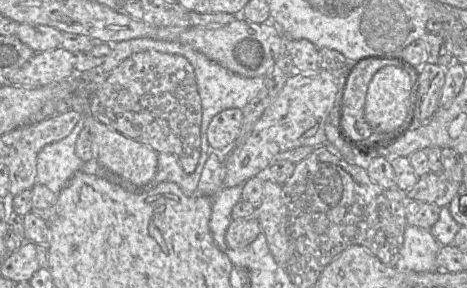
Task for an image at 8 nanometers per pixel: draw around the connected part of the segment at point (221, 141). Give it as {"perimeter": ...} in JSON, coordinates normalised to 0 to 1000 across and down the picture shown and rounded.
{"perimeter":[[[512,375],[484,378],[456,406],[445,441],[445,493],[456,521],[503,507],[518,448],[520,389]]]}

